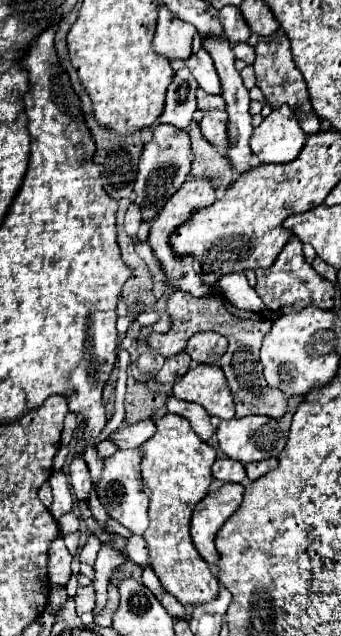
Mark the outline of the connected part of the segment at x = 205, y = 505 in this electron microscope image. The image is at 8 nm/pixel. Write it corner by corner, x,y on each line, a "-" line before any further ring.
226,483
218,491
206,495
192,513
192,541
202,559
208,565
216,565
218,551
214,547
214,537
224,525
224,521
240,507
244,487
238,483

